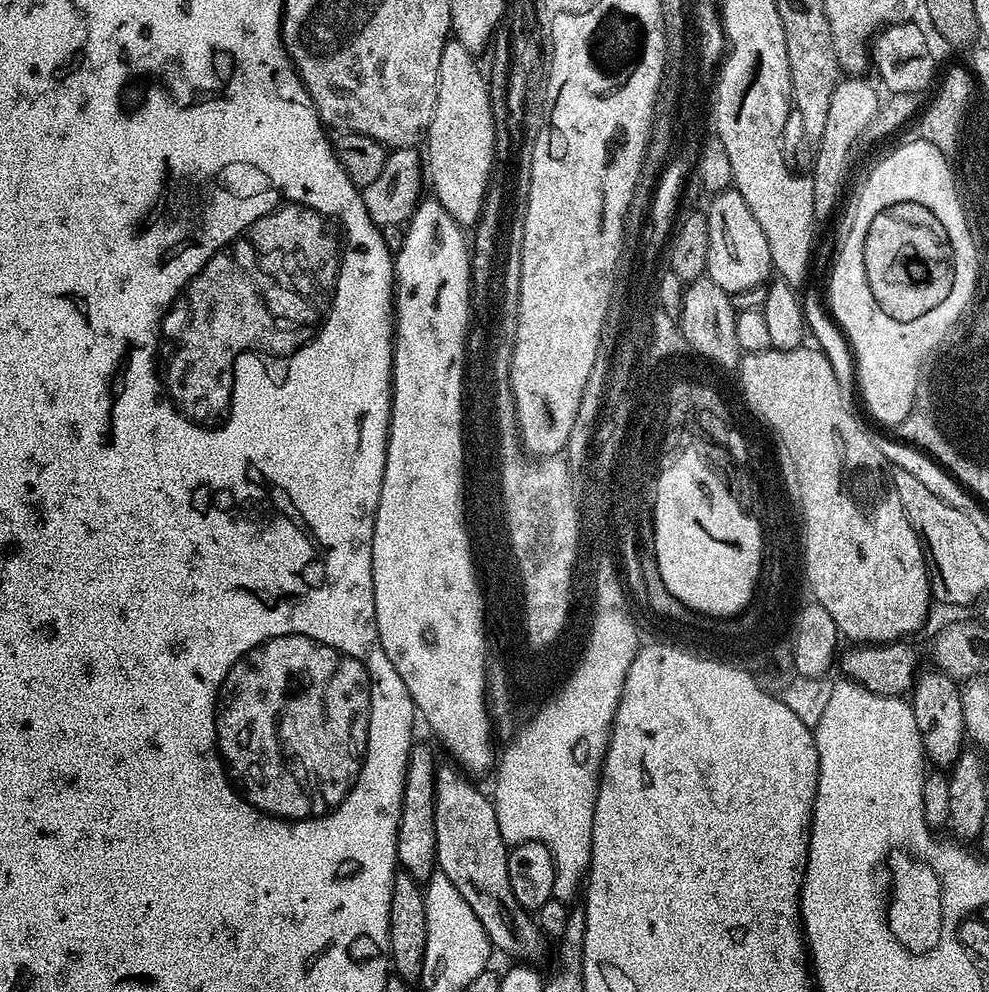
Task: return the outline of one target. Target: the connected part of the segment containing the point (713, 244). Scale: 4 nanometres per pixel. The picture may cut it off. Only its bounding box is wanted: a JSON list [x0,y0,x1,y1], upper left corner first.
[706,190,774,294]

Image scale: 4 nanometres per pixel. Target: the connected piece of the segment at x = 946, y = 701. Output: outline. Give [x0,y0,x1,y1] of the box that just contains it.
[910,670,966,770]

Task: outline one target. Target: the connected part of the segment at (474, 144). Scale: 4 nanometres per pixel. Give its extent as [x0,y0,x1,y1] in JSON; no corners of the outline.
[426,38,498,226]

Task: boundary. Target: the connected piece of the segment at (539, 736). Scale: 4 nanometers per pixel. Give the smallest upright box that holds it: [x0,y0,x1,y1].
[494,615,638,905]

